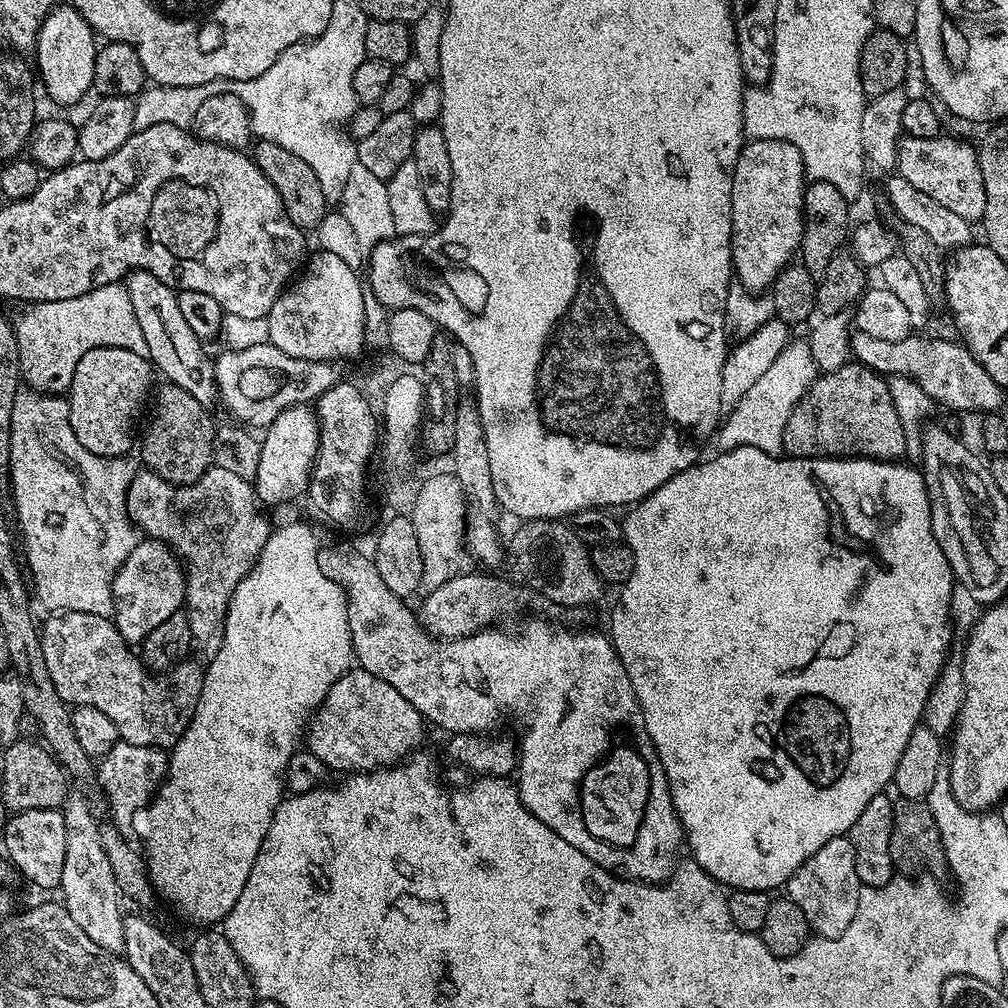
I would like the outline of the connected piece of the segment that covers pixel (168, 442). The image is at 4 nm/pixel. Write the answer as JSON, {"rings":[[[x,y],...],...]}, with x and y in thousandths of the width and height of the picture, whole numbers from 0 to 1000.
{"rings":[[[166,379],[160,382],[159,390],[158,385],[154,390],[153,400],[150,402],[151,414],[148,415],[147,426],[143,429],[143,456],[147,459],[144,461],[170,480],[190,480],[211,459],[212,420],[206,414],[207,406],[197,401],[188,389],[181,387],[181,383]]]}

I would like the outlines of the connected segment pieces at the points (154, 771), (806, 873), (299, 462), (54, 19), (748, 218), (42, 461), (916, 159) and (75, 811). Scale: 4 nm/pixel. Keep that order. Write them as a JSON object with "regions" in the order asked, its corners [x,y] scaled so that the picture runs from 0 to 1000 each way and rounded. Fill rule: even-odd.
{"regions":[[[[122,736],[113,740],[109,748],[98,751],[97,770],[99,782],[107,793],[107,806],[111,809],[110,816],[120,823],[132,820],[131,813],[137,804],[141,804],[155,788],[155,783],[163,777],[167,768],[168,747],[161,742],[133,740]]],[[[835,828],[819,835],[812,847],[804,847],[804,851],[792,859],[781,875],[780,889],[792,899],[792,903],[796,903],[796,907],[800,907],[802,920],[811,930],[831,931],[847,912],[854,880],[847,859],[847,839],[840,828]]],[[[306,401],[288,402],[280,407],[264,425],[258,437],[256,468],[252,477],[255,497],[262,500],[282,500],[301,493],[310,476],[310,463],[317,438],[317,421]]],[[[63,2],[59,8],[53,8],[51,14],[42,22],[34,55],[36,55],[35,66],[38,68],[39,82],[43,90],[44,87],[48,90],[48,95],[54,102],[75,103],[86,91],[92,90],[91,78],[96,49],[95,33],[70,3]]],[[[742,139],[732,153],[726,178],[726,267],[729,277],[748,291],[763,287],[777,266],[787,261],[798,231],[800,176],[792,145],[779,139]]],[[[21,388],[14,399],[12,408],[12,458],[10,461],[10,477],[12,476],[12,496],[16,499],[16,512],[20,515],[20,524],[24,527],[24,540],[28,543],[26,563],[30,568],[31,578],[34,580],[34,591],[41,595],[46,602],[56,607],[86,607],[98,611],[110,612],[113,607],[111,594],[111,574],[115,567],[123,561],[125,554],[133,546],[137,538],[137,525],[127,510],[127,484],[131,475],[135,473],[136,461],[130,460],[130,455],[122,452],[97,452],[85,446],[81,438],[77,438],[77,431],[69,423],[69,403],[63,392],[39,393],[36,389]]],[[[934,133],[927,137],[897,135],[893,140],[888,170],[899,177],[903,185],[915,188],[915,192],[923,192],[927,200],[950,212],[950,216],[972,220],[978,208],[978,185],[974,181],[972,156],[965,144],[963,147],[952,139],[955,138],[944,133]]],[[[75,788],[68,789],[63,796],[62,803],[63,814],[65,815],[65,855],[62,859],[62,871],[58,882],[59,888],[62,887],[62,896],[69,911],[76,916],[78,920],[97,938],[101,938],[106,944],[115,947],[122,947],[124,940],[124,921],[123,921],[123,903],[119,899],[121,894],[121,886],[117,875],[113,871],[113,863],[109,863],[109,851],[105,851],[105,843],[101,839],[101,820],[100,814],[95,814],[95,810],[91,807],[91,802],[82,794],[81,791]]]]}

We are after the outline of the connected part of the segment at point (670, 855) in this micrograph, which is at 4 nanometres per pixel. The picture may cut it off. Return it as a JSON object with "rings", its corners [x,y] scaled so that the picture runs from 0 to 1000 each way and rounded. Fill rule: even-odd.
{"rings":[[[325,542],[317,545],[317,564],[319,569],[326,576],[332,577],[337,586],[341,588],[345,596],[345,620],[347,621],[347,633],[349,634],[349,650],[352,658],[356,662],[362,663],[367,669],[371,669],[371,673],[379,673],[379,677],[387,677],[387,681],[391,681],[391,685],[395,685],[395,688],[399,688],[399,692],[403,692],[403,696],[407,696],[407,700],[411,700],[411,704],[415,704],[418,710],[426,719],[434,718],[437,722],[441,722],[444,728],[457,730],[464,728],[471,730],[473,728],[484,728],[489,724],[488,721],[494,717],[497,712],[509,710],[514,714],[520,722],[520,742],[514,746],[514,770],[516,766],[516,774],[514,773],[514,785],[516,795],[522,800],[522,804],[526,808],[530,808],[530,812],[534,812],[534,815],[538,815],[542,819],[546,819],[546,823],[550,823],[550,827],[554,827],[554,831],[562,831],[562,835],[565,839],[569,839],[571,843],[577,843],[577,847],[581,847],[581,851],[585,851],[591,857],[596,857],[602,865],[608,866],[621,873],[629,873],[641,877],[655,877],[667,868],[672,856],[671,844],[677,841],[680,836],[679,821],[675,818],[675,810],[669,804],[669,796],[665,792],[665,784],[663,783],[663,773],[657,764],[655,754],[651,749],[651,741],[647,735],[640,732],[635,739],[638,743],[636,746],[638,754],[643,755],[643,767],[645,768],[645,788],[641,792],[641,802],[639,811],[637,812],[637,819],[633,823],[633,831],[629,831],[629,835],[624,841],[605,841],[597,835],[589,835],[581,823],[577,821],[575,815],[575,808],[573,808],[573,798],[571,798],[571,776],[575,772],[575,768],[579,766],[579,762],[583,760],[585,754],[583,746],[587,748],[587,752],[593,747],[593,739],[591,739],[591,708],[589,701],[591,700],[591,633],[595,629],[591,625],[583,625],[582,627],[566,627],[563,623],[551,623],[548,619],[543,619],[540,615],[524,615],[514,627],[499,627],[499,622],[485,621],[479,627],[471,627],[465,631],[459,631],[453,635],[433,635],[431,641],[433,644],[430,647],[404,647],[401,643],[385,643],[389,639],[389,615],[385,611],[373,611],[368,615],[365,612],[365,598],[368,597],[369,579],[371,581],[379,580],[379,569],[375,569],[373,564],[372,555],[368,551],[360,552],[357,548],[352,548],[349,544],[325,544]]]}

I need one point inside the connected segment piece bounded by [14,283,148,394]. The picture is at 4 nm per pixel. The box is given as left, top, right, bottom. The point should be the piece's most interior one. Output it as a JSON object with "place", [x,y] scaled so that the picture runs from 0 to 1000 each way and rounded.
{"place":[52,333]}

